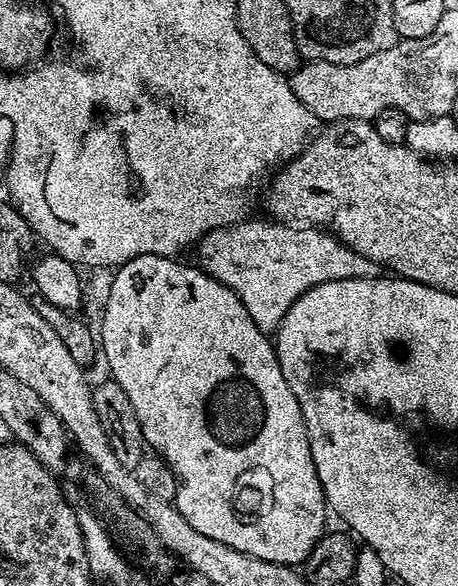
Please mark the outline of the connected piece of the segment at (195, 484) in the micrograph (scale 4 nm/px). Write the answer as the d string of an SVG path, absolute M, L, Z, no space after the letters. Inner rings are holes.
M148 253L125 262L114 273L117 274L109 285L109 294L105 297L105 310L101 313L99 349L103 354L103 361L105 357L106 363L109 364L108 376L115 383L119 383L123 391L127 391L127 399L131 399L131 407L135 407L135 415L139 419L146 446L156 451L173 468L173 473L177 476L175 504L179 515L183 515L183 519L187 519L187 523L191 523L195 531L207 535L207 539L240 543L245 552L252 557L267 559L280 565L296 566L303 563L326 532L327 506L325 492L315 469L315 459L309 446L305 422L301 420L299 399L291 395L291 387L287 387L287 379L283 379L274 342L257 326L255 319L251 319L247 307L243 307L243 303L237 297L237 292L219 283L196 264L184 265L181 259Z

